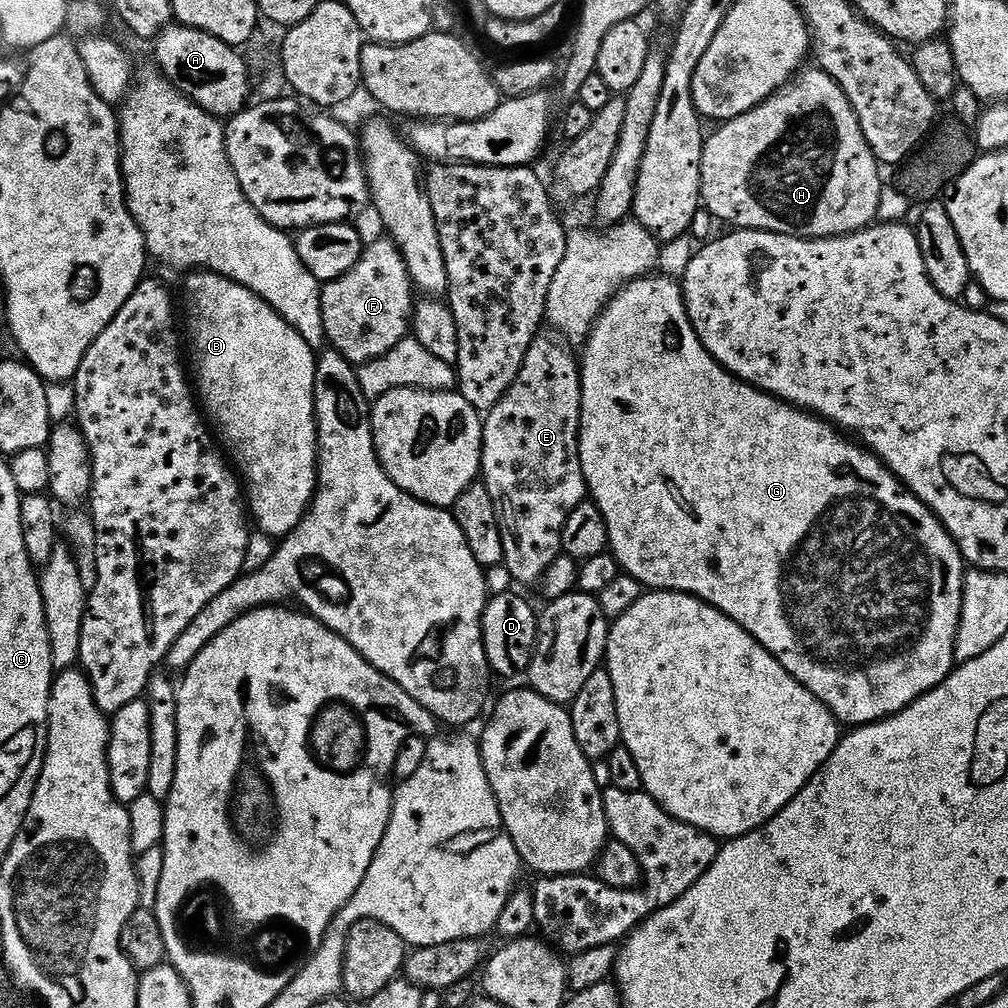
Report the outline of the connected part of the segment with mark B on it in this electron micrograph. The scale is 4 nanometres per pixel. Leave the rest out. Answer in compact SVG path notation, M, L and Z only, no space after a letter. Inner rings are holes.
M192 270L187 273L184 280L184 308L188 311L188 336L192 339L192 360L196 363L196 376L194 372L194 384L198 389L198 400L206 413L207 419L214 425L215 431L220 431L219 439L232 447L231 459L240 463L239 471L242 473L243 483L246 485L246 504L250 509L251 519L268 536L283 538L289 532L300 525L308 506L312 503L312 497L316 494L316 457L318 449L316 447L316 362L317 353L312 353L312 348L303 339L301 333L286 323L280 315L273 310L258 294L254 294L246 286L238 282L228 280L225 276L220 276L216 272L207 270Z

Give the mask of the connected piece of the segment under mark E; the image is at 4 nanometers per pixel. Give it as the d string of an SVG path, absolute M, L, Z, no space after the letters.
M537 335L526 350L522 370L518 370L518 378L514 378L511 390L483 417L482 481L496 507L500 548L504 552L502 563L510 570L517 585L535 585L543 577L545 569L561 555L560 539L566 518L579 504L585 503L588 496L588 484L584 481L580 461L581 365L559 335L544 335Z

